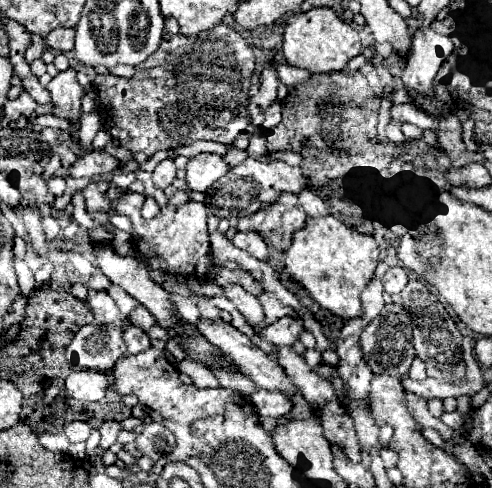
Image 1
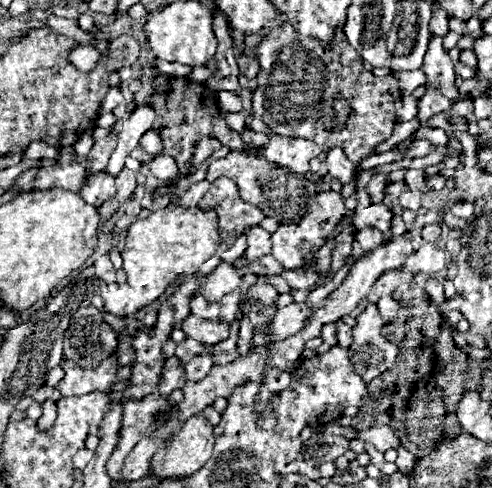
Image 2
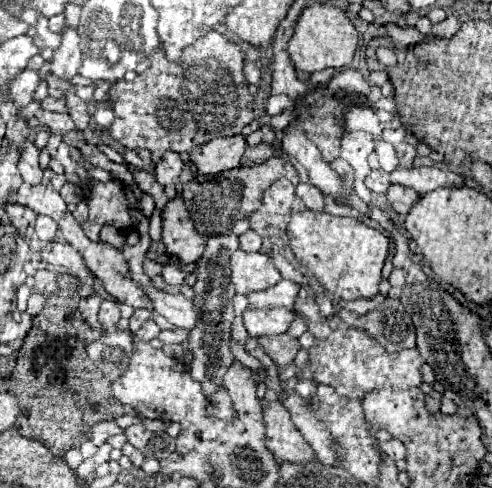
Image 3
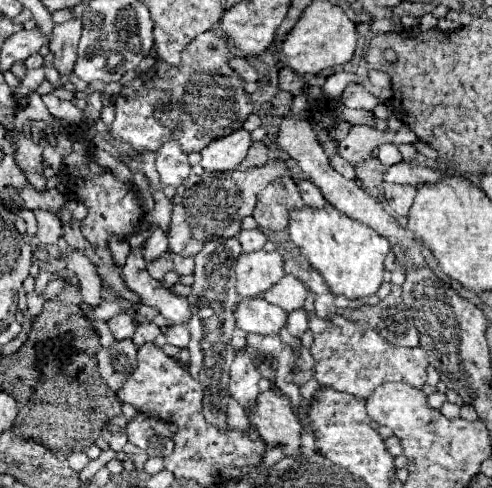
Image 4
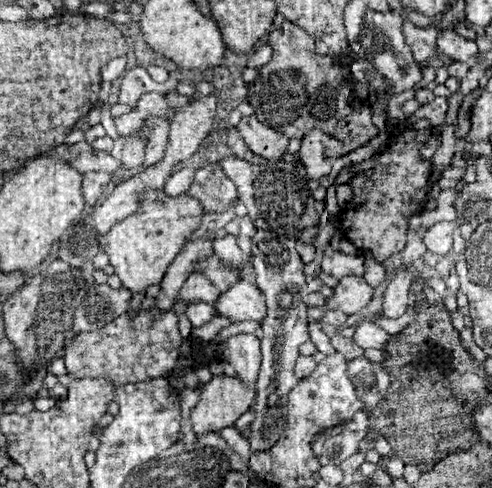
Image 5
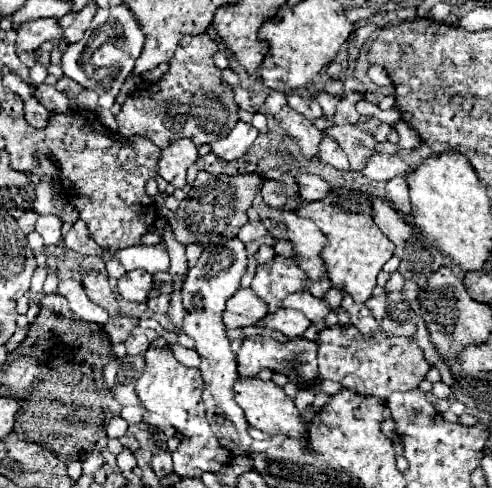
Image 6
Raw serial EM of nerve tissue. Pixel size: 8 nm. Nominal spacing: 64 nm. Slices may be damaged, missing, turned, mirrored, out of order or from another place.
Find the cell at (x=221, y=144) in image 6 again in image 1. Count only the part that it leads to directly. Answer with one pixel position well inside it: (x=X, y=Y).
(x=203, y=170)

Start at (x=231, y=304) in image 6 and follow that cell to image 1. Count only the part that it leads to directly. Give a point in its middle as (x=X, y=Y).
(x=283, y=334)

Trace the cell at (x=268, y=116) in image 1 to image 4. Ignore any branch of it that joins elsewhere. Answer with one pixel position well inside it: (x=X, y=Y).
(x=283, y=102)

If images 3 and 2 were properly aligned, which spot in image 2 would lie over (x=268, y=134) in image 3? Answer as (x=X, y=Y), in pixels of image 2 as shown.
(x=237, y=128)

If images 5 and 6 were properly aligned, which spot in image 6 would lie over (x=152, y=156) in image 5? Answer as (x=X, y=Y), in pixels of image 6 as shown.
(x=341, y=165)

